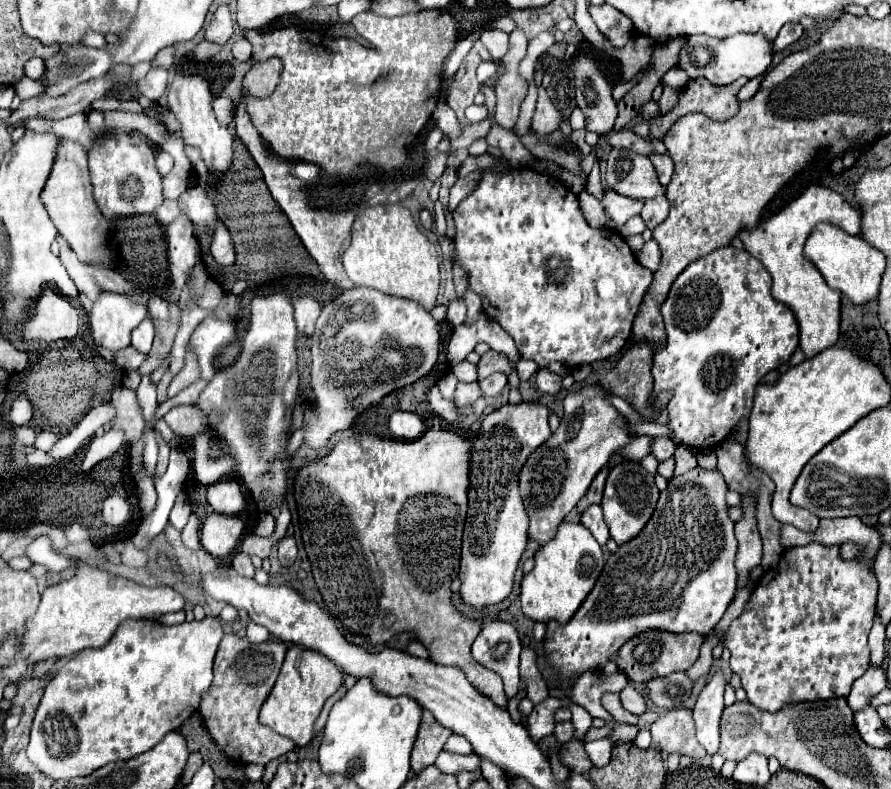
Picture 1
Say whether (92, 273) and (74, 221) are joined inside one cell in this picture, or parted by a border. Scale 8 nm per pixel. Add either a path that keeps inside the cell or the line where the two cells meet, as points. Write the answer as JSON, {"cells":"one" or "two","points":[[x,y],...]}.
{"cells":"two","points":[[57,233],[60,233],[68,241],[68,244],[74,249],[80,260],[112,268]]}

